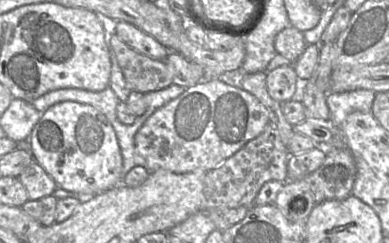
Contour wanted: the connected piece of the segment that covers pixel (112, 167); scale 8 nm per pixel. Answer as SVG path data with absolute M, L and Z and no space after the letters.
M74 101L57 103L41 113L29 137L30 153L58 187L77 194L80 202L123 184L123 158L114 128L97 108Z

